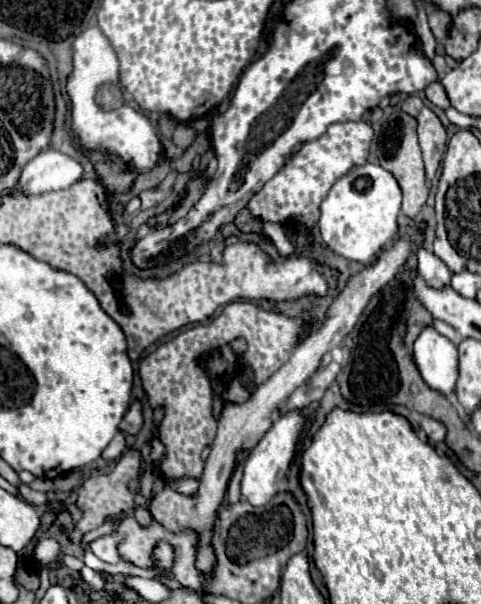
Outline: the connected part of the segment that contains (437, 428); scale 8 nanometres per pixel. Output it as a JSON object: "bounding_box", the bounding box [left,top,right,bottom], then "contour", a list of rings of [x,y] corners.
{"bounding_box":[422,416,446,442],"contour":[[[424,416],[422,420],[422,428],[426,432],[426,436],[432,440],[432,442],[442,442],[446,438],[446,426],[434,418],[428,418]]]}

